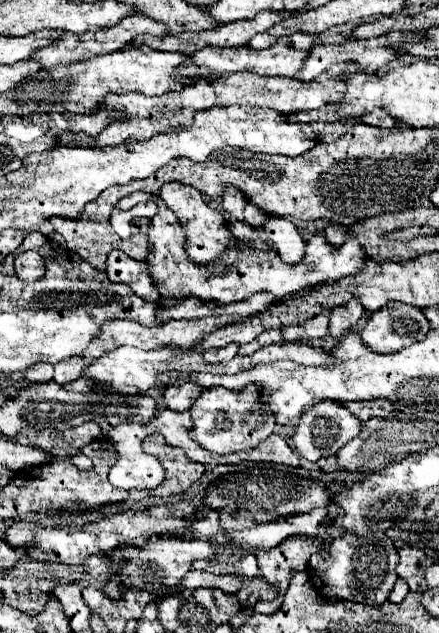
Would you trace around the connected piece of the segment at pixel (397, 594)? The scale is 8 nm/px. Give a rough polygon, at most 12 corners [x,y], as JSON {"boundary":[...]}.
{"boundary":[[402,578],[390,592],[390,602],[400,604],[408,594],[408,586]]}

